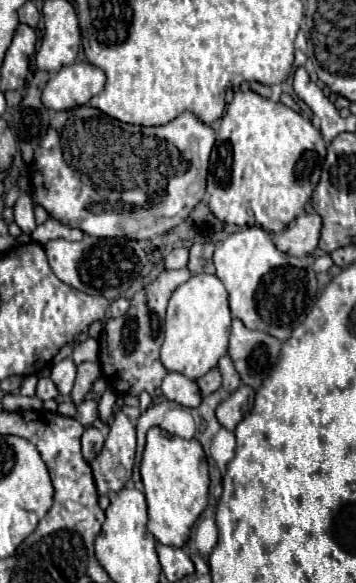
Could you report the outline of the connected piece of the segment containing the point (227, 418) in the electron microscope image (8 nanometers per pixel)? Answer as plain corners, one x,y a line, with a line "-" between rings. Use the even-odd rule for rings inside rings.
239,386
237,392
233,392
227,400
223,400
217,406
217,420
221,422
221,426
225,426
227,430
235,430
235,426
243,420
243,416
249,412
251,408
251,398
253,398
253,388
249,386

